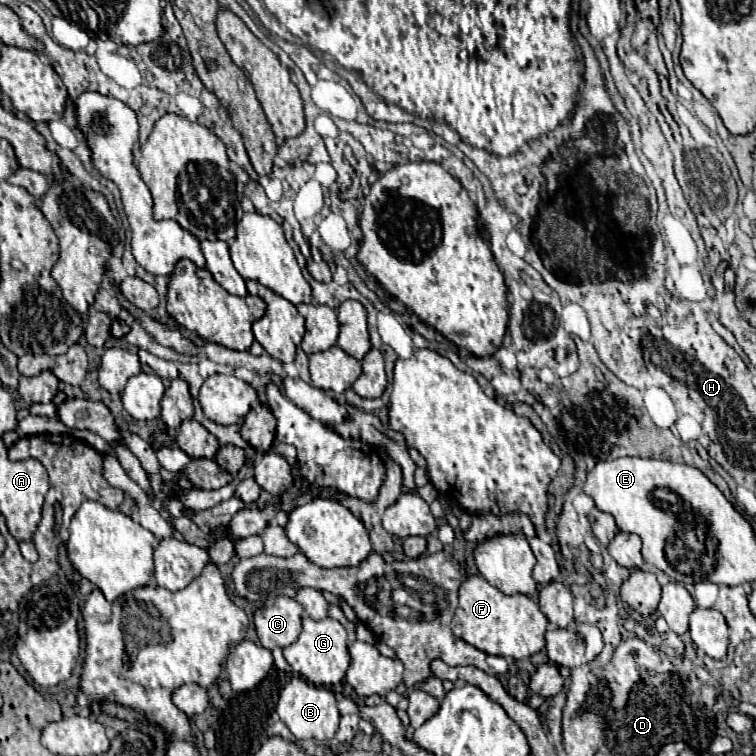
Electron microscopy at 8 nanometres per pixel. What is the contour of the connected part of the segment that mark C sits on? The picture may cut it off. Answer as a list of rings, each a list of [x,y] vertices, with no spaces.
[[[275,597],[253,615],[257,637],[263,647],[287,647],[301,633],[303,607],[291,597]]]

